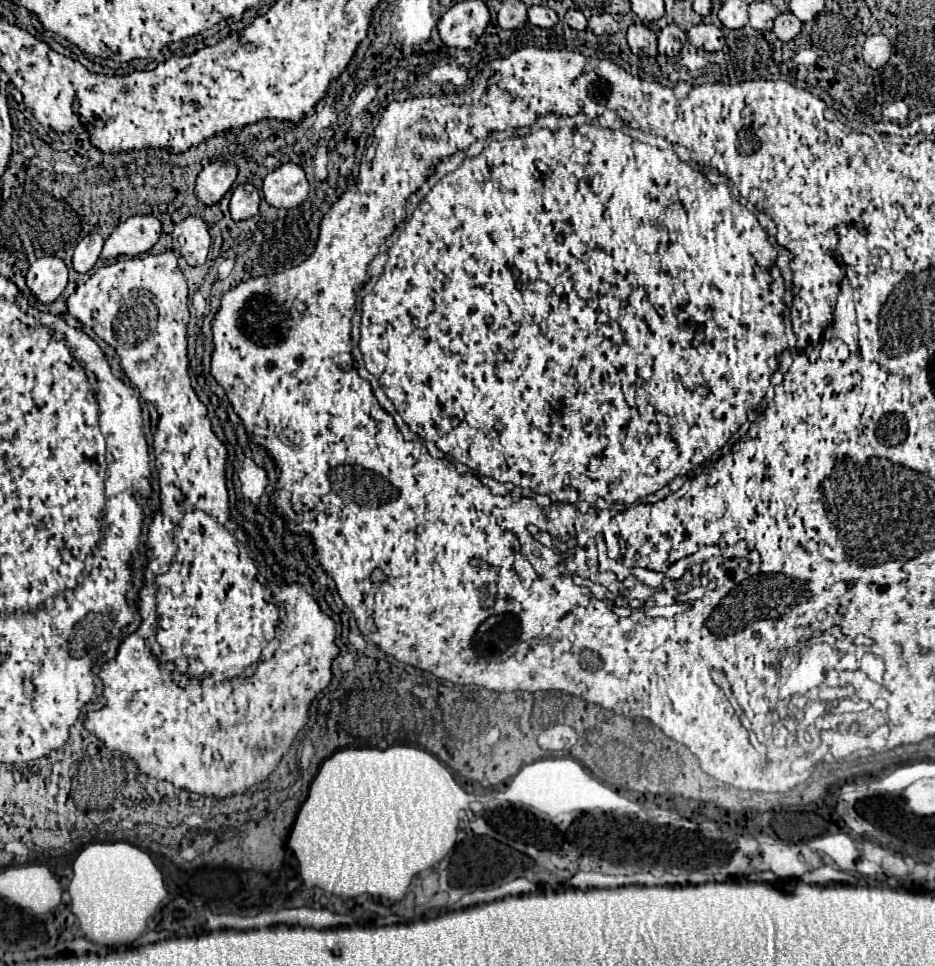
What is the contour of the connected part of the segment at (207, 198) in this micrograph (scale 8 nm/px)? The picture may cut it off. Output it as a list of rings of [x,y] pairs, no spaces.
[[[225,161],[209,163],[201,169],[195,181],[195,197],[205,205],[215,205],[231,189],[237,177],[237,167]]]

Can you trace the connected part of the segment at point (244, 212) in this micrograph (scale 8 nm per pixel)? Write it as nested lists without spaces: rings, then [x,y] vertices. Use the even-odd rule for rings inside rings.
[[[251,183],[245,185],[237,185],[233,189],[231,195],[231,203],[229,203],[229,213],[233,217],[233,221],[243,221],[243,219],[251,219],[253,215],[257,215],[259,211],[259,193]]]

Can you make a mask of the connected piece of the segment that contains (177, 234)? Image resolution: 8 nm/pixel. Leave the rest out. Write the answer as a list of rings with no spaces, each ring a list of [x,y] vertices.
[[[187,217],[173,229],[173,247],[189,265],[203,265],[207,261],[211,237],[207,223],[197,217]]]

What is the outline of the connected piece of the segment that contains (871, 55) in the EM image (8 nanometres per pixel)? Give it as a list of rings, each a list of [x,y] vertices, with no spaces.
[[[869,35],[863,45],[863,59],[871,69],[883,67],[891,57],[891,43],[885,35]]]

